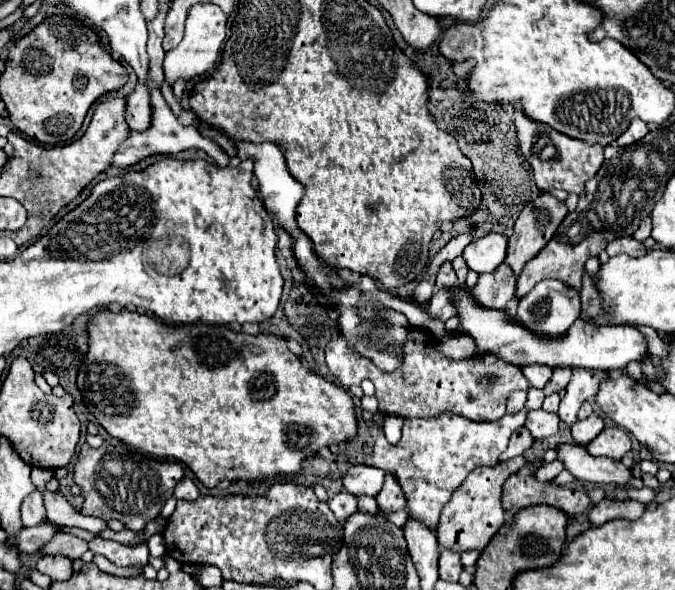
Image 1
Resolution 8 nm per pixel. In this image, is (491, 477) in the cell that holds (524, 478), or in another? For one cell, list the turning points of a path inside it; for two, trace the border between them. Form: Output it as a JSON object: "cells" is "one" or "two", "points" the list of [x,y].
{"cells":"two","points":[[509,513],[502,506],[504,484],[512,474],[518,472],[520,468],[526,467],[526,464],[529,463]]}

